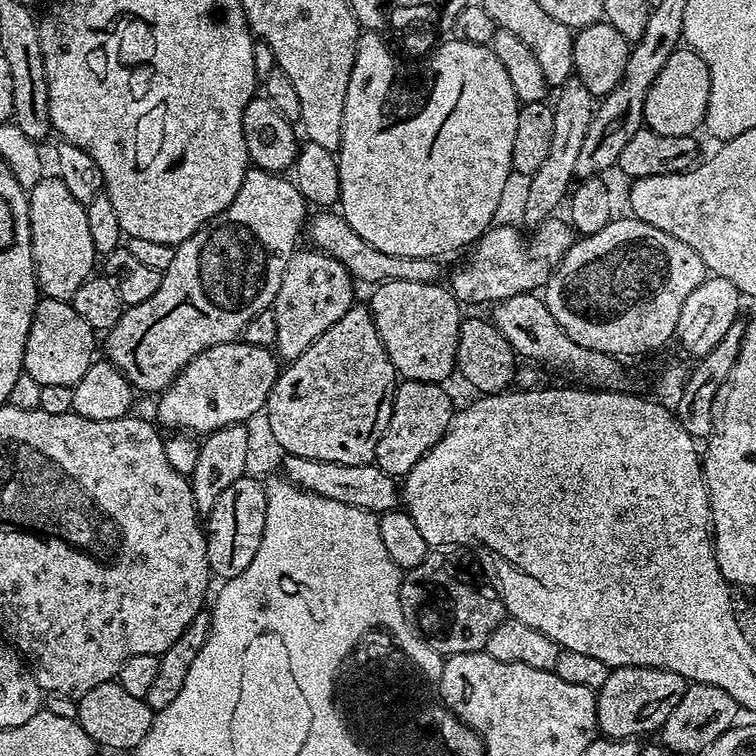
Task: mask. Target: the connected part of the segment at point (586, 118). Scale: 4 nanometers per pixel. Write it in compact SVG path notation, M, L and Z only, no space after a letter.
M575 74L565 84L559 85L557 92L560 93L552 104L554 135L550 138L550 154L542 161L542 166L538 166L536 173L527 177L528 189L524 192L524 220L535 226L543 225L551 217L548 216L551 212L559 208L561 211L562 205L569 199L570 189L577 179L574 166L578 163L578 153L582 151L586 130L590 130L592 114L598 107L597 97L586 90L586 86Z

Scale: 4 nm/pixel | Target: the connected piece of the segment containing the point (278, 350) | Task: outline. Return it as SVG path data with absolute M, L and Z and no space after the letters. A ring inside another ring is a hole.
M311 246L303 248L293 252L286 274L282 274L282 286L276 301L270 309L274 322L278 322L274 351L284 362L297 360L315 340L322 338L322 334L326 334L326 330L330 330L330 326L334 326L334 322L354 306L355 300L352 299L356 296L357 285L342 262Z

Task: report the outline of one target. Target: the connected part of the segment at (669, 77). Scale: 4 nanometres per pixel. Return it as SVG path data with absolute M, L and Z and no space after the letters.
M687 46L674 48L666 66L662 66L662 74L658 74L658 78L654 78L654 82L646 94L644 99L644 122L647 128L663 136L690 136L701 131L709 102L710 70L706 66L706 62L702 62L700 55L692 48Z

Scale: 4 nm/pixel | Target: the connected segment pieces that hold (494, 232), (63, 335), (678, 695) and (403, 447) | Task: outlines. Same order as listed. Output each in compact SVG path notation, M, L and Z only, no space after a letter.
M552 222L545 223L540 232L532 240L532 248L528 240L516 228L504 224L493 226L471 245L467 253L468 261L460 264L452 272L450 291L461 305L488 304L495 305L498 300L505 300L523 292L535 293L543 289L553 272L560 265L560 260L568 252L570 245L569 229L556 229Z
M47 298L41 299L39 303L37 303L36 309L34 310L34 322L30 322L30 334L26 338L26 350L24 351L24 372L30 378L34 378L34 382L38 382L40 385L72 387L72 385L78 382L78 378L82 378L82 374L86 374L86 370L92 365L93 359L97 355L98 340L96 344L96 339L98 339L97 333L83 320L82 317L79 316L78 310L74 310L69 301L50 300Z
M626 666L611 669L606 682L596 692L596 713L598 714L598 732L601 737L609 740L631 740L641 738L647 732L655 733L661 724L666 722L670 710L682 702L682 694L686 694L689 681L682 678L682 674L674 674L670 670L661 668L639 668Z
M406 379L397 383L392 417L382 438L378 438L376 447L374 463L383 472L397 478L407 476L410 470L414 470L416 463L444 437L454 415L452 400L444 387L443 383L431 384Z

